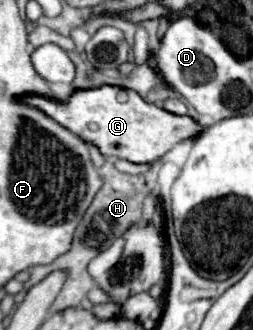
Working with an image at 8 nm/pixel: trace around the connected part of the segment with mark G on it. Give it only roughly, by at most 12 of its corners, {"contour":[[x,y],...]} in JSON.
{"contour":[[117,86],[23,98],[103,156],[149,164],[205,128]]}

